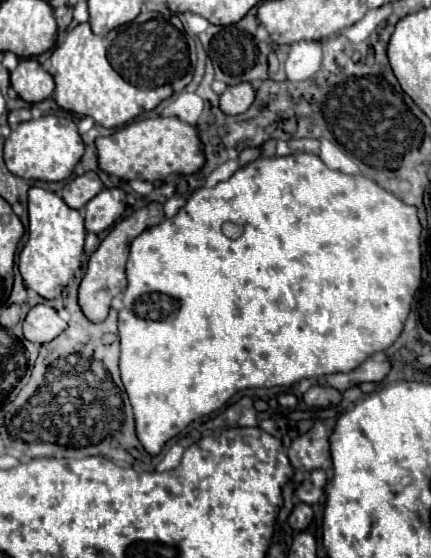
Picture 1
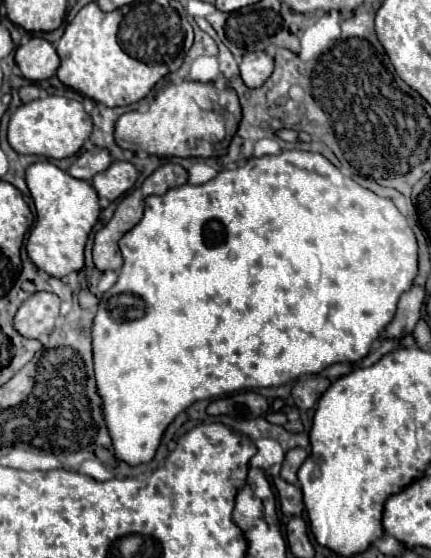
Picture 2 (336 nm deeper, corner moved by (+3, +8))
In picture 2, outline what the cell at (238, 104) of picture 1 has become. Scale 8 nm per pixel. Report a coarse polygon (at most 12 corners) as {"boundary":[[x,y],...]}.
{"boundary":[[250,52],[240,62],[242,80],[262,86],[274,70],[266,52]]}

